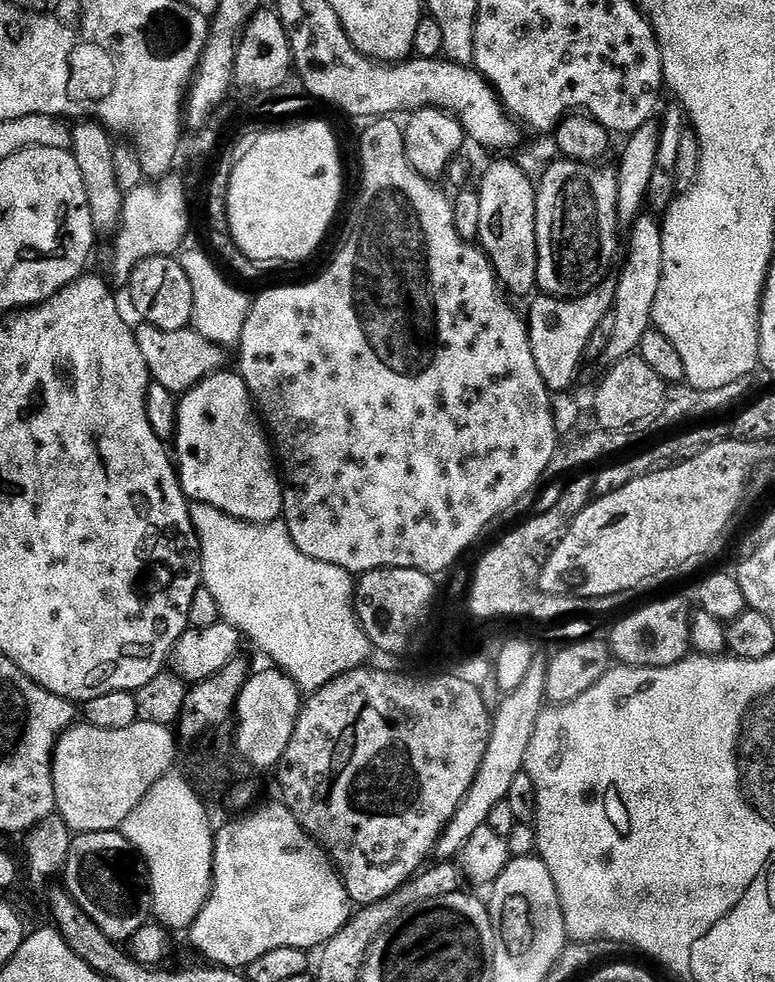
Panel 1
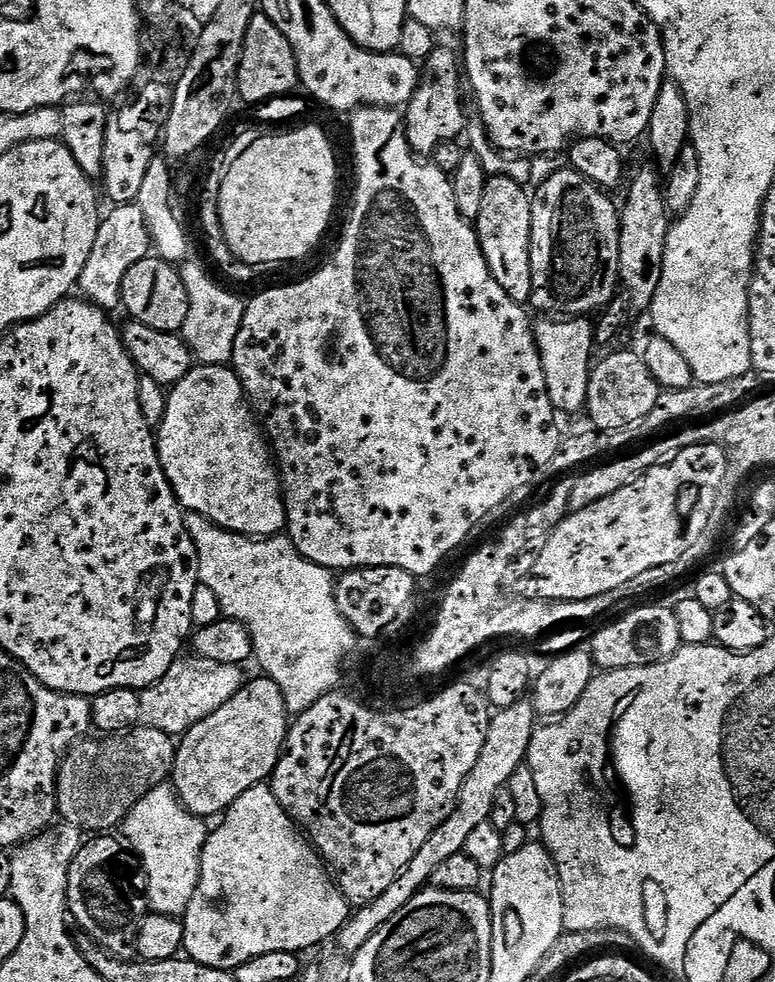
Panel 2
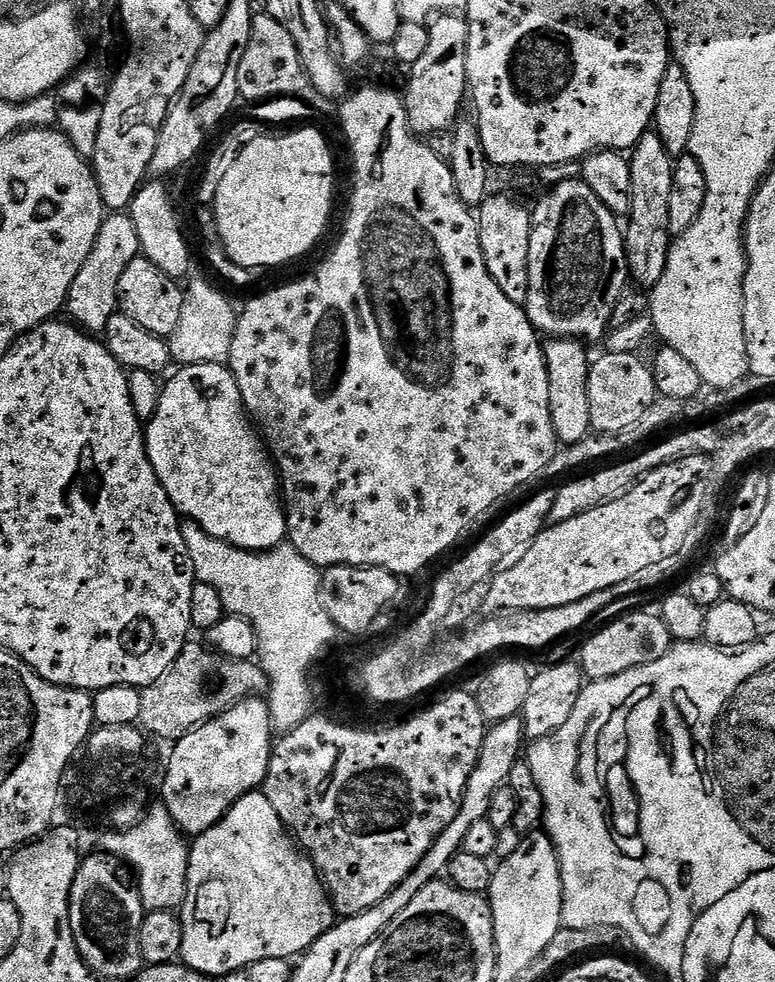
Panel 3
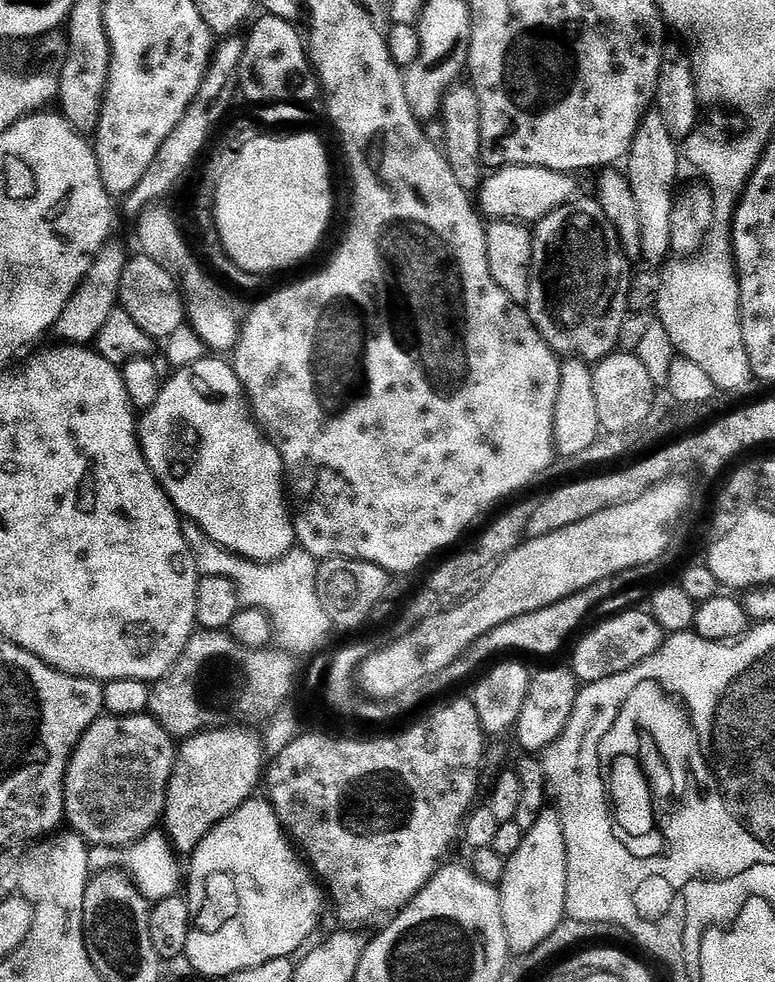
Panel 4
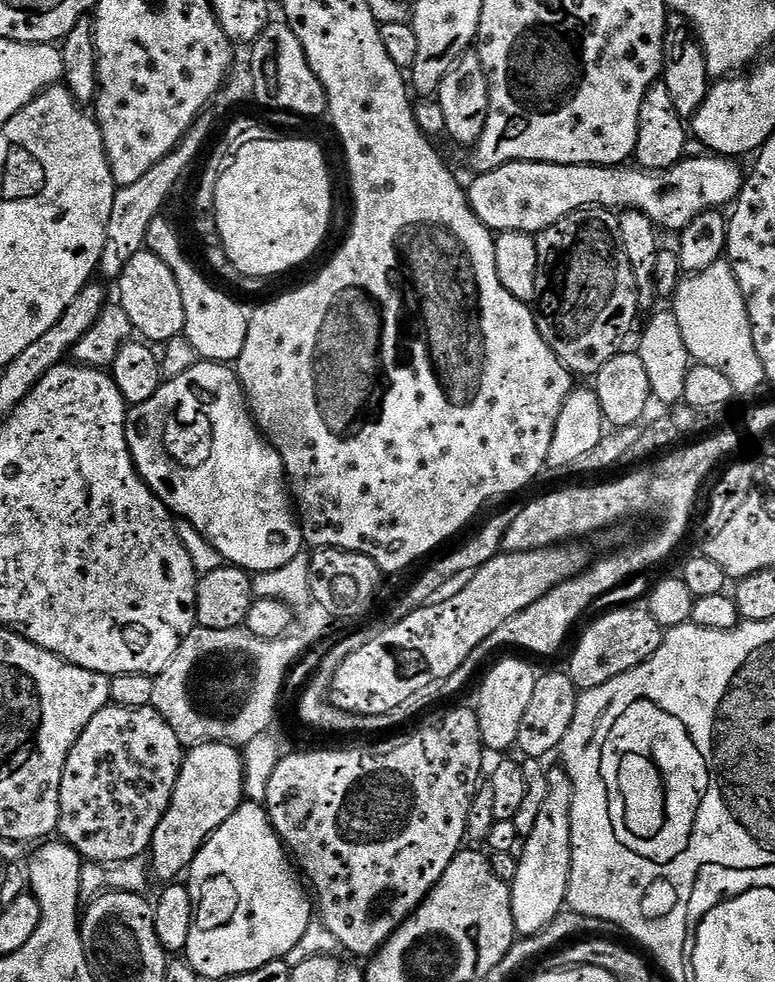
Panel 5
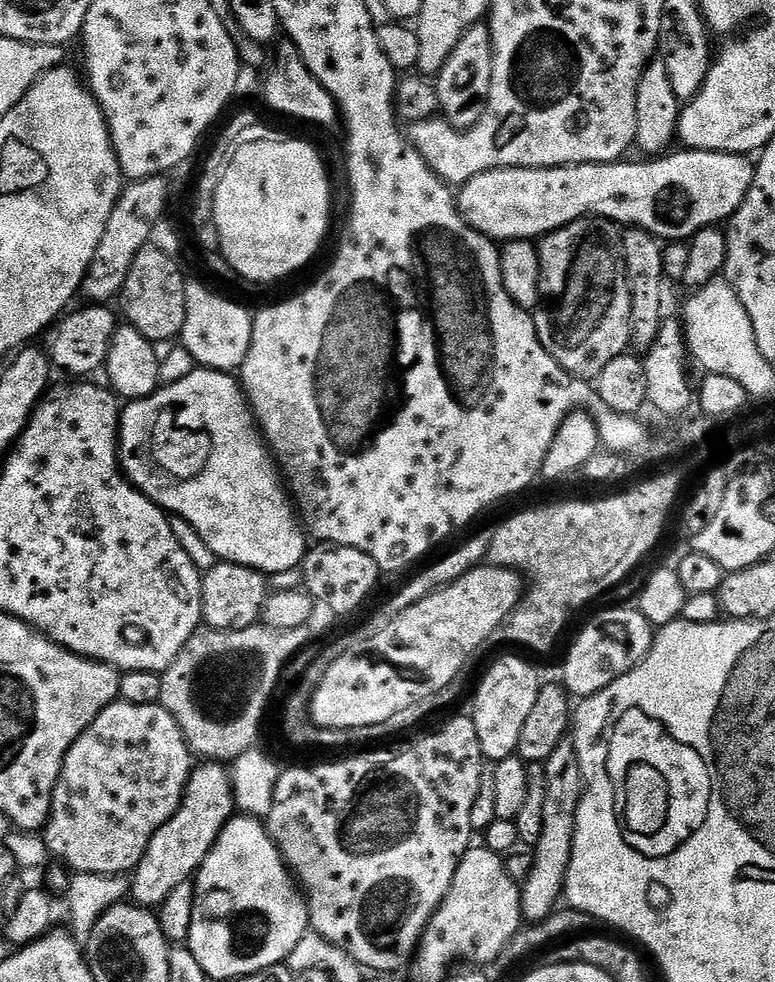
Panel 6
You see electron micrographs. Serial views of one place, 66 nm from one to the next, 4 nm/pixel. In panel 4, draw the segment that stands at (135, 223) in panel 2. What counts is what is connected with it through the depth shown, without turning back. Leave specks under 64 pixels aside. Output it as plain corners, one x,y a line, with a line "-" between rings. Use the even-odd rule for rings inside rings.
115,242
105,244
104,249
96,255
96,260
90,266
88,276
82,284
79,284
62,314
58,314
58,322
54,329
54,336
57,341
77,346
91,345
98,338
98,330
106,326
110,314
120,302
120,283
124,266
130,259
129,253
124,253
124,248

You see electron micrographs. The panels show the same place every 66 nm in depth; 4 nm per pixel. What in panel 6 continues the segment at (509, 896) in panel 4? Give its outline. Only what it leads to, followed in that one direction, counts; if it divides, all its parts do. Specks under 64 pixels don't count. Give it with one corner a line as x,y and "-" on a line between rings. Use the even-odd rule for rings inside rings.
565,738
544,762
544,777
547,780
547,790
543,807
542,838
534,846
533,866
527,880
523,881
520,893
520,911
523,919
528,922
545,920
552,915
557,911
564,895
564,883
573,852
577,810
585,789
576,746
571,739

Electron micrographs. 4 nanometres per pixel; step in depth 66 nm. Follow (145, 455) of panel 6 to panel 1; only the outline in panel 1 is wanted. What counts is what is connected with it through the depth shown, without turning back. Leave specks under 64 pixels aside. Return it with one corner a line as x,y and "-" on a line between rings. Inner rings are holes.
213,371
179,397
178,407
175,409
174,426
176,426
176,452
174,448
174,469
180,482
180,489
189,501
196,504
205,504
218,512
231,516
235,520
246,524
271,524
281,519
284,510
284,490
281,473
278,471
277,461
274,459
274,448
266,435
266,429
253,405
252,396
248,392
246,382
235,371

